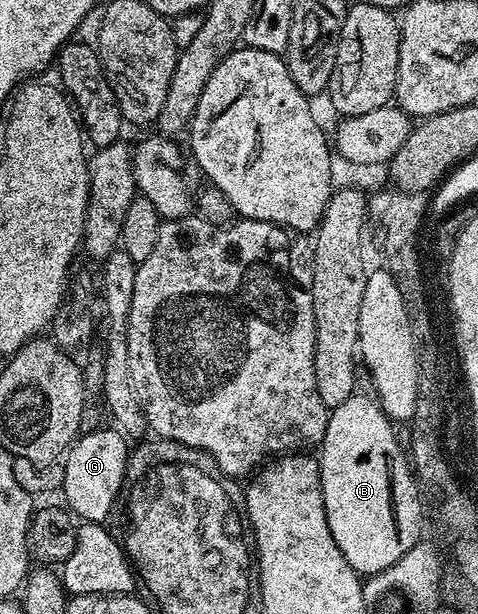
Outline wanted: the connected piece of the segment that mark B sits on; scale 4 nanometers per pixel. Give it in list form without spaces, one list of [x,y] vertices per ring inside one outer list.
[[[356,393],[352,397],[348,397],[348,401],[344,401],[344,405],[333,408],[333,410],[330,411],[330,420],[328,421],[326,432],[320,444],[320,452],[322,451],[322,455],[319,454],[317,456],[318,468],[320,469],[320,481],[322,482],[322,496],[324,497],[324,509],[326,510],[326,522],[330,524],[332,537],[336,541],[340,553],[344,553],[348,565],[352,565],[352,569],[362,577],[369,577],[380,573],[384,569],[388,569],[388,565],[396,565],[396,561],[400,561],[400,557],[404,557],[404,553],[408,553],[408,549],[415,547],[423,538],[421,499],[423,496],[420,494],[420,488],[416,482],[412,464],[407,452],[404,450],[403,444],[401,447],[401,445],[398,444],[397,437],[394,436],[394,430],[396,430],[395,424],[384,414],[377,402],[375,402],[369,394],[367,395],[368,396],[362,395],[362,393]]]

